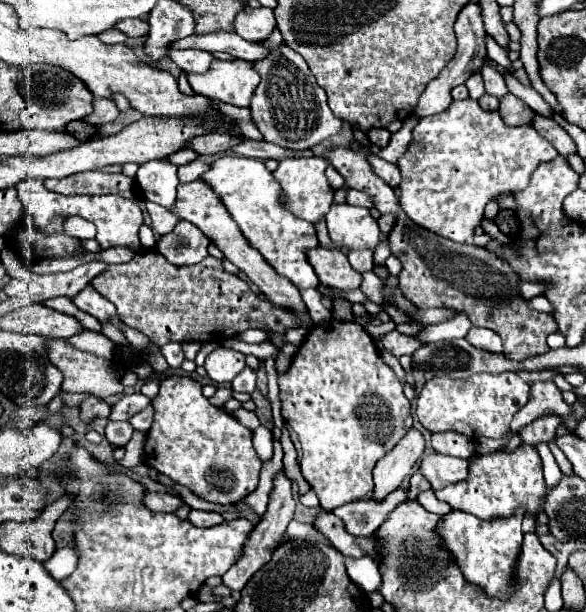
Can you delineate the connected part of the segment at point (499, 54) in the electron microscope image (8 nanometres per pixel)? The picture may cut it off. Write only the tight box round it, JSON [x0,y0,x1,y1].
[485,35,513,72]

